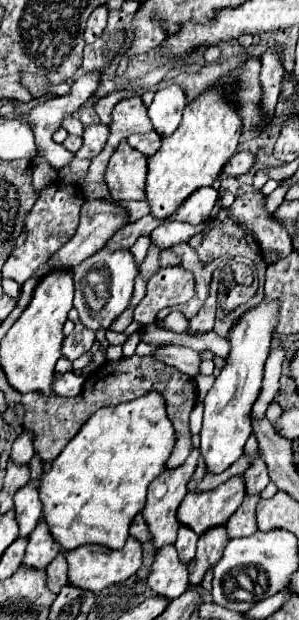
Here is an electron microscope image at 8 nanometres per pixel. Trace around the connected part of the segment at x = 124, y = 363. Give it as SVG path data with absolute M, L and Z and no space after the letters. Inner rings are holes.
M130 356L130 358L120 358L116 362L106 362L98 370L94 370L86 382L84 388L78 396L74 398L58 398L58 396L42 396L40 392L28 392L22 396L22 404L26 408L24 424L34 432L34 448L42 456L42 462L54 460L64 446L72 440L72 436L78 432L78 428L102 406L116 406L128 400L134 400L138 396L144 396L146 392L156 390L164 396L166 406L168 406L168 416L174 424L176 430L176 446L166 462L168 468L178 468L190 454L192 450L192 434L188 426L188 416L196 404L196 384L192 376L186 376L178 372L176 368L170 368L162 362L152 360L152 356Z

